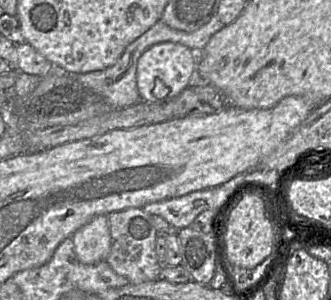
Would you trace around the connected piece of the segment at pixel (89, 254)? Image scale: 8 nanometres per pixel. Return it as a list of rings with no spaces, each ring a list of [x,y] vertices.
[[[99,215],[78,229],[72,240],[78,260],[86,265],[105,261],[111,247],[111,235],[107,216]]]

